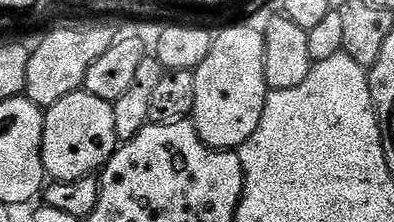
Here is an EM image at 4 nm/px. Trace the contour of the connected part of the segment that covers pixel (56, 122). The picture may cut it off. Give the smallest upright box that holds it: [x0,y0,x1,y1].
[42,90,118,180]

